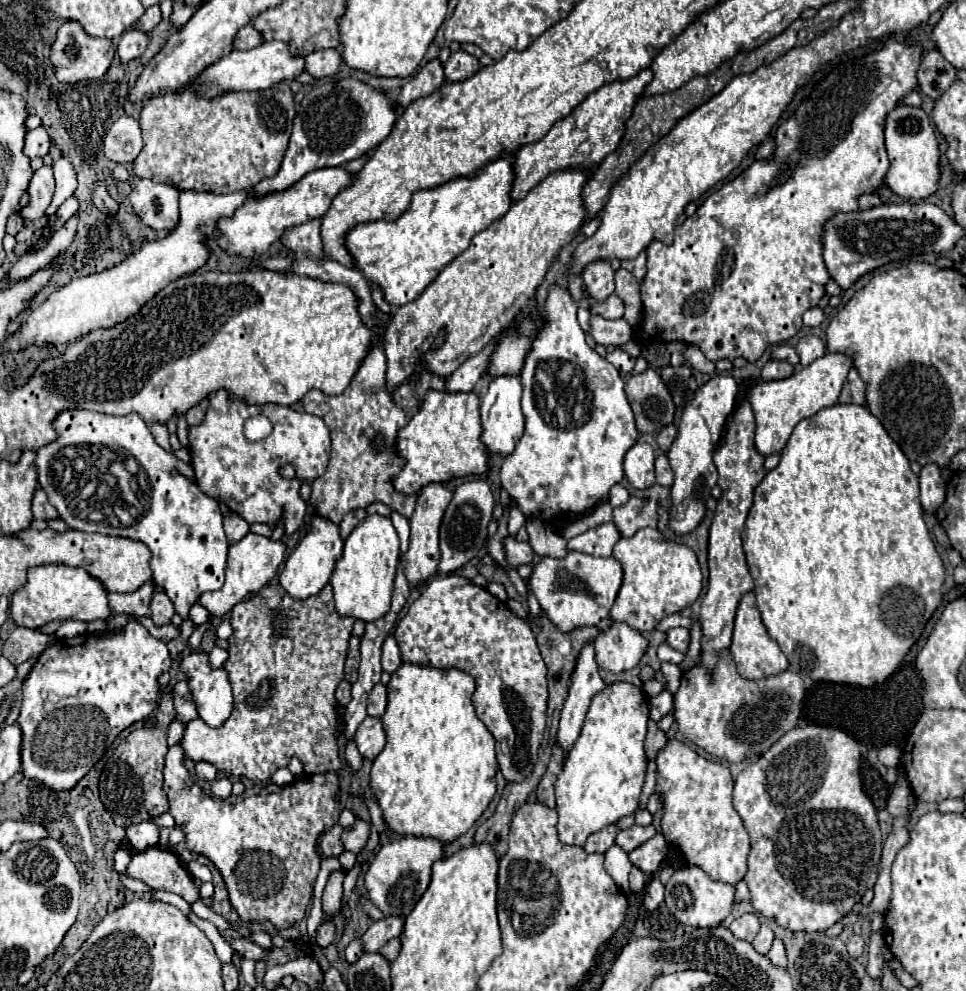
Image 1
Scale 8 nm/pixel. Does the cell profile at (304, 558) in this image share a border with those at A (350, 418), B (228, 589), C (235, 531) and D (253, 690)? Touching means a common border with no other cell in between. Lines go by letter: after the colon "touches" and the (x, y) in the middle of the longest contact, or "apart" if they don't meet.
A: touches (326, 518)
B: touches (281, 567)
C: apart
D: touches (299, 599)

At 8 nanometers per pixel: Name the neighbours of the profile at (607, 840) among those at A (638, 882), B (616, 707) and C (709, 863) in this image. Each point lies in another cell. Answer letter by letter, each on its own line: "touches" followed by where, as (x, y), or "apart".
A: apart
B: touches (597, 830)
C: apart

